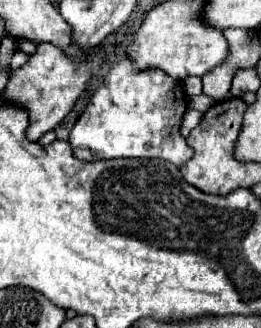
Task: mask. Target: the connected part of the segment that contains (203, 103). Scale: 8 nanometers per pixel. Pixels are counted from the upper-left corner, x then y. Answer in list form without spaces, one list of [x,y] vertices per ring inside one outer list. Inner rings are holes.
[[[206,94],[192,96],[192,98],[190,98],[190,102],[188,102],[188,106],[190,106],[190,108],[200,110],[200,112],[206,112],[206,110],[208,110],[212,104],[214,104],[214,100],[212,100],[210,96],[206,96]]]

